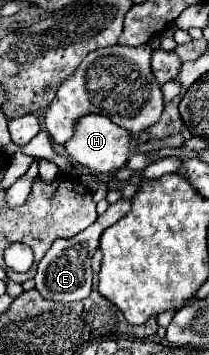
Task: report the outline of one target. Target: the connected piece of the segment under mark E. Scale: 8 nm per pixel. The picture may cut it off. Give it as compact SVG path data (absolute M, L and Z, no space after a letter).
M120 199L118 203L112 203L108 207L108 211L104 215L100 215L96 219L96 223L92 223L88 229L84 229L82 233L74 235L72 239L56 239L50 247L50 251L42 257L40 265L38 265L38 273L34 277L36 281L36 289L40 291L40 295L44 299L52 299L52 301L62 301L62 303L70 303L70 301L82 301L90 295L90 287L92 287L92 255L98 249L100 243L100 235L104 233L104 229L108 229L110 225L114 225L120 217L124 217L130 211L130 201Z

